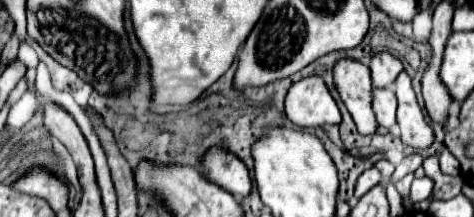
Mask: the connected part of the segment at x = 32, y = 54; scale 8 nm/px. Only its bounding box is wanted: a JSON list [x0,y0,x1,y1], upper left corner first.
[17,41,39,69]

